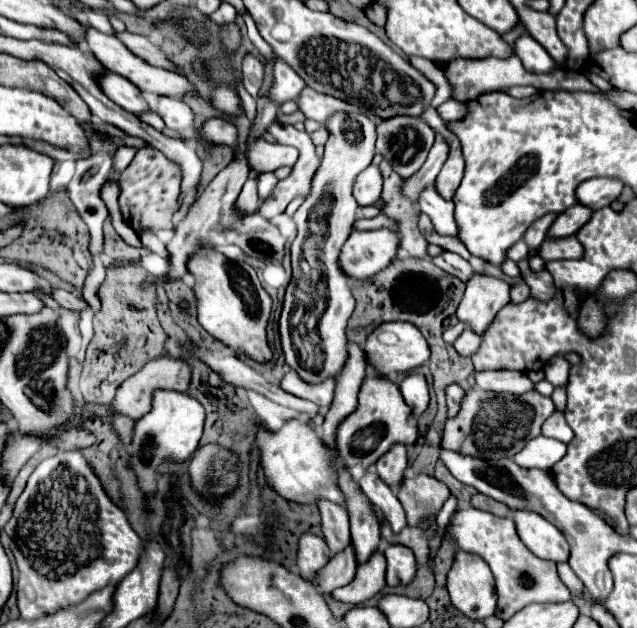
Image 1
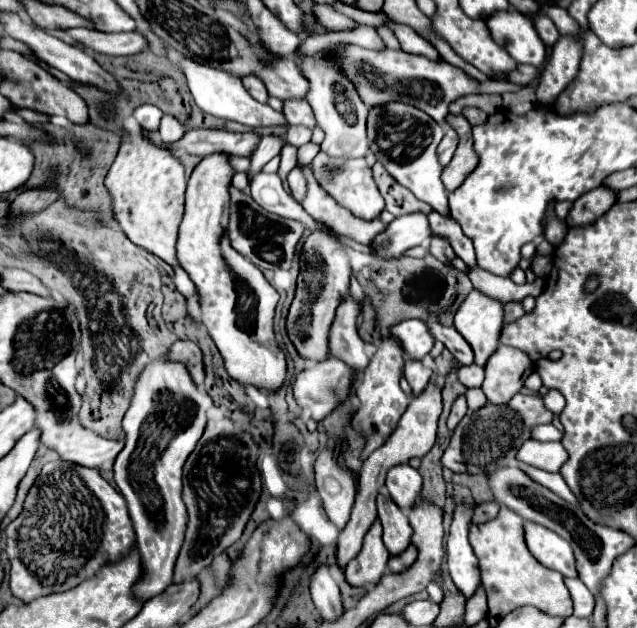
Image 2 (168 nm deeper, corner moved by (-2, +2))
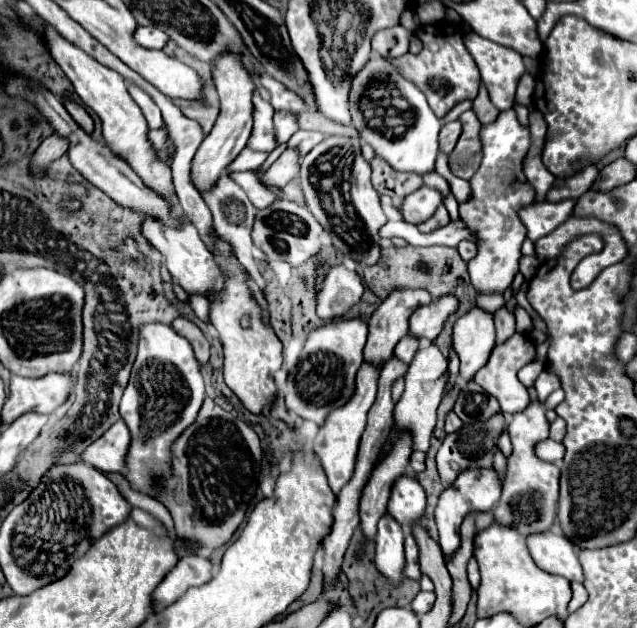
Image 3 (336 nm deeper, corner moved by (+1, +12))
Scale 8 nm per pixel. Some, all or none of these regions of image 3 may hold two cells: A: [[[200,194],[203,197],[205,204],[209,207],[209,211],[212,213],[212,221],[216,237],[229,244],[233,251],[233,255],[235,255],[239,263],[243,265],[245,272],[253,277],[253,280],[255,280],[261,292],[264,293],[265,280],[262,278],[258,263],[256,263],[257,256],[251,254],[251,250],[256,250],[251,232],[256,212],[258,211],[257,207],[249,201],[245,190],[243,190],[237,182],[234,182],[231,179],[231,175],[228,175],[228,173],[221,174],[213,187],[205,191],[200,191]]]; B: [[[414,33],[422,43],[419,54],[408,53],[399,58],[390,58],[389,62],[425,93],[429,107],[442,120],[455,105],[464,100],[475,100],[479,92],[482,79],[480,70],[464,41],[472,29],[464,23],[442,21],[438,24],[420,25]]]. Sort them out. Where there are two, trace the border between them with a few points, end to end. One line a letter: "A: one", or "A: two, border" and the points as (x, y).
A: one
B: one

